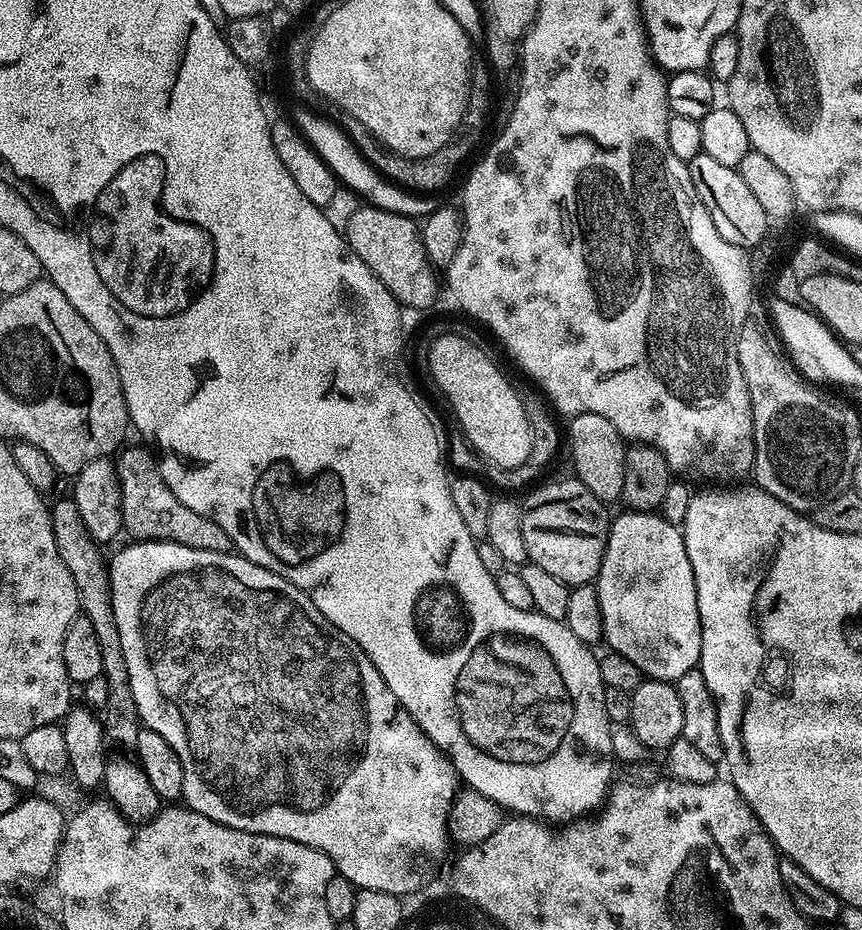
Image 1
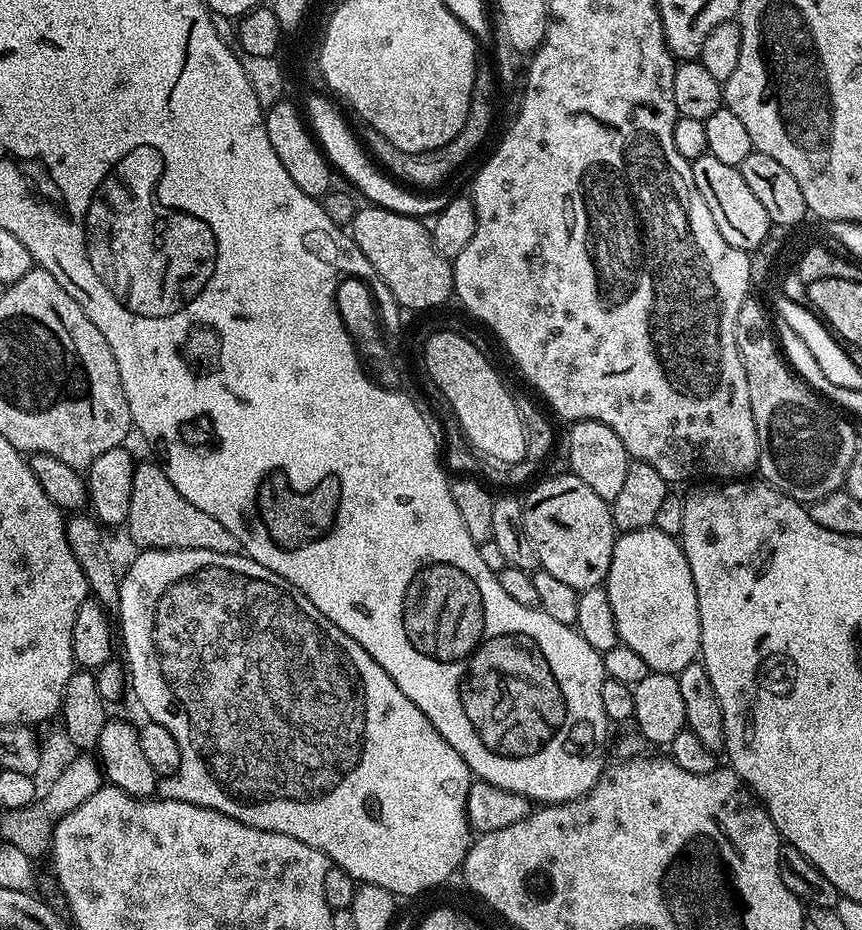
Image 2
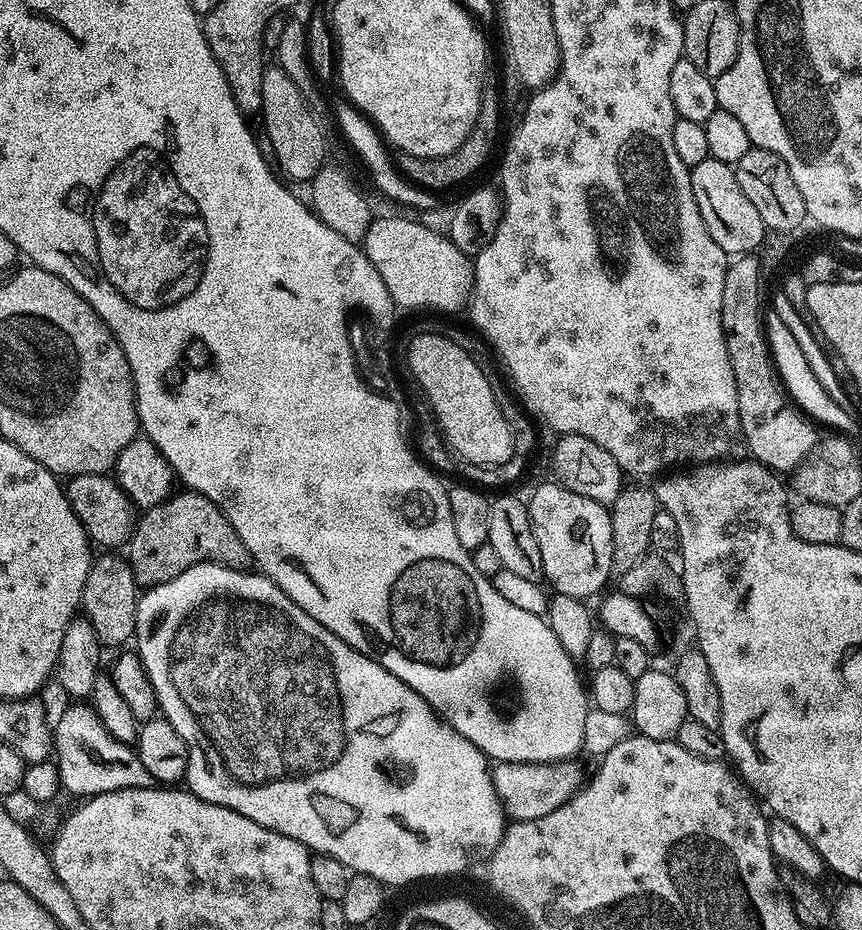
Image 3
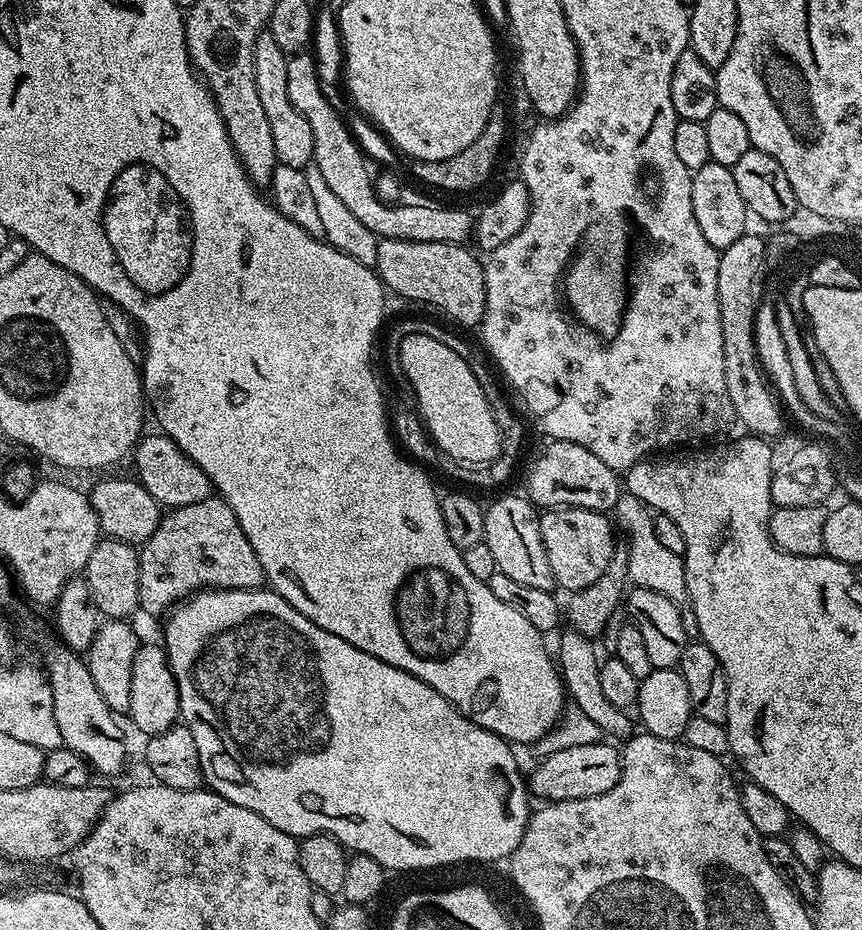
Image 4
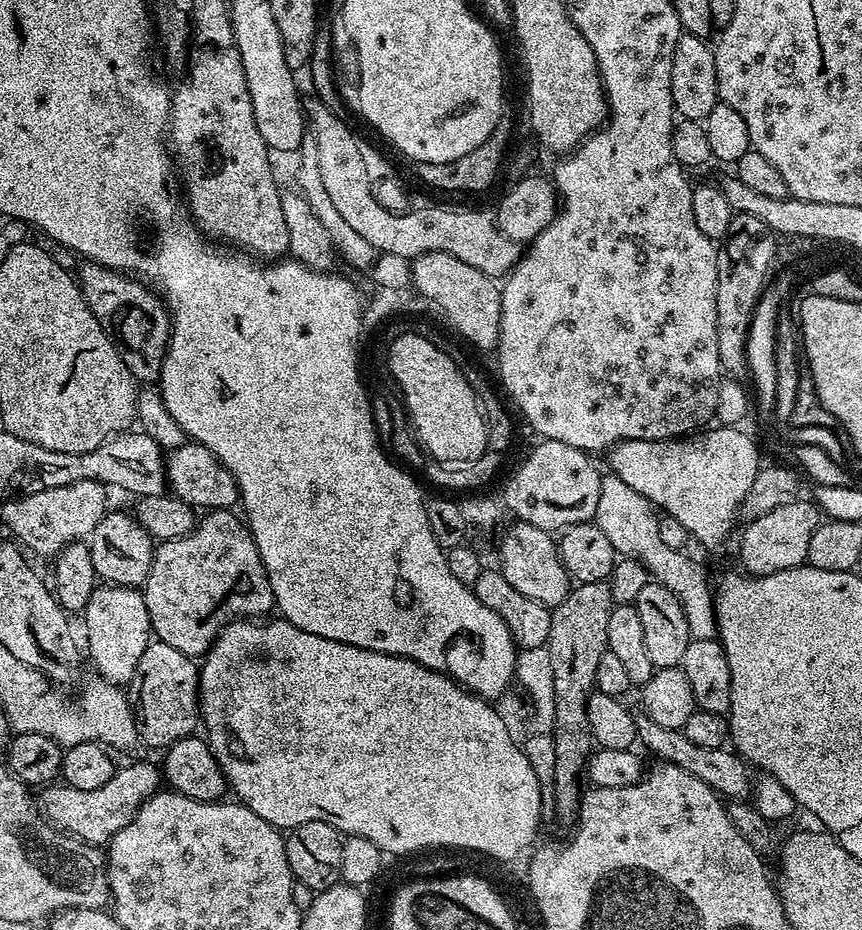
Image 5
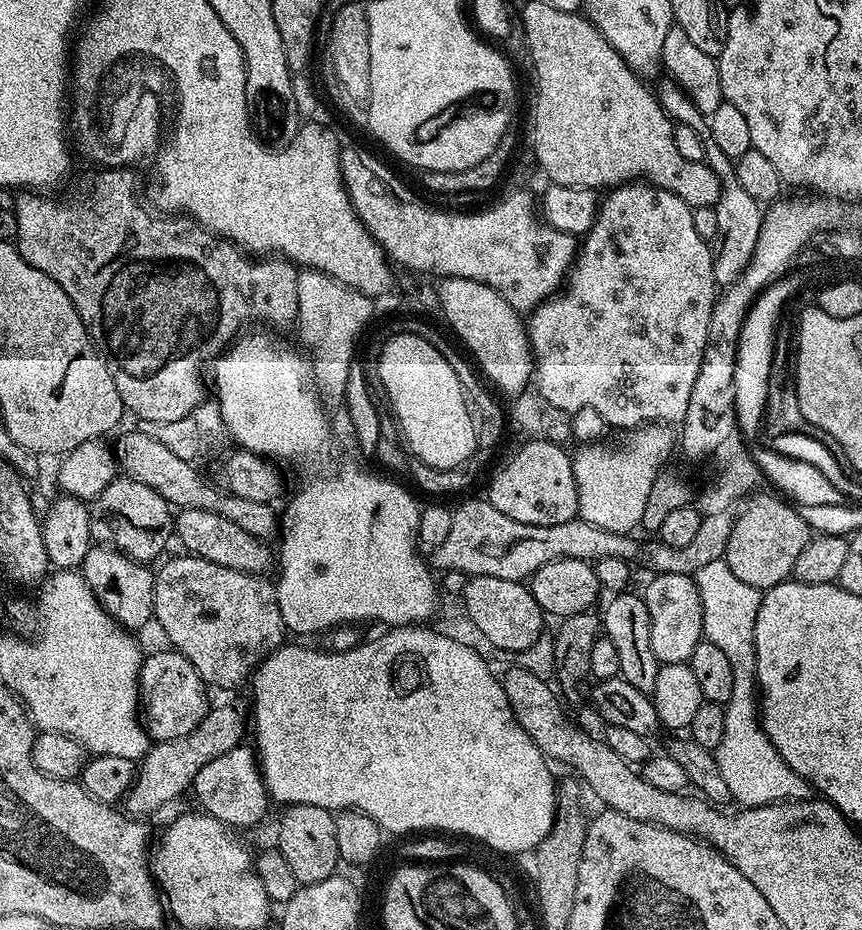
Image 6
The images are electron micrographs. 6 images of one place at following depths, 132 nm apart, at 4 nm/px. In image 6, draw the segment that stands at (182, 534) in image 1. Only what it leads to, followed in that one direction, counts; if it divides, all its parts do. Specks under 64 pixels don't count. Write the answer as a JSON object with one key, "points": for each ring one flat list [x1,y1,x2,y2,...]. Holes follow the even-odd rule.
{"points":[[179,554,168,560,155,573,154,620,160,623,164,636,171,647,182,653,198,670,205,685,216,688,236,688,247,681,275,648,286,640,286,629,282,622,280,598,276,585,263,575,252,576,248,572,230,570,218,562,210,562,201,556]]}

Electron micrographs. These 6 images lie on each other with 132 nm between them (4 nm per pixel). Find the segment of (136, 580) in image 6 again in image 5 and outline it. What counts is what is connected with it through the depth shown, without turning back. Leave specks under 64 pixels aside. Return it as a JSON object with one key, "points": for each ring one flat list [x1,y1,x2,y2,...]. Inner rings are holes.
{"points":[[107,582,101,583,90,594,90,602,86,602,84,611,82,613,82,619,84,619,84,636,88,639,88,654,86,650,86,656,92,659,92,664,96,667,95,675,99,679,104,680,107,684,114,684,117,686,127,686,132,683,134,678,134,670,138,670,138,658,142,658,142,653,145,652,146,646,153,639,154,633,152,630,152,623,150,622,150,614,146,614,146,602,144,601,143,591,139,587,127,588,121,584,109,584]]}

